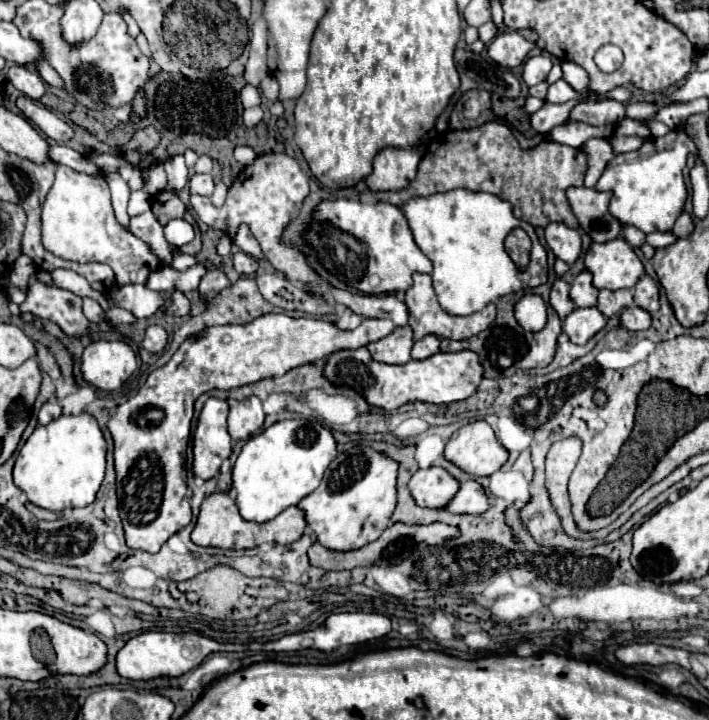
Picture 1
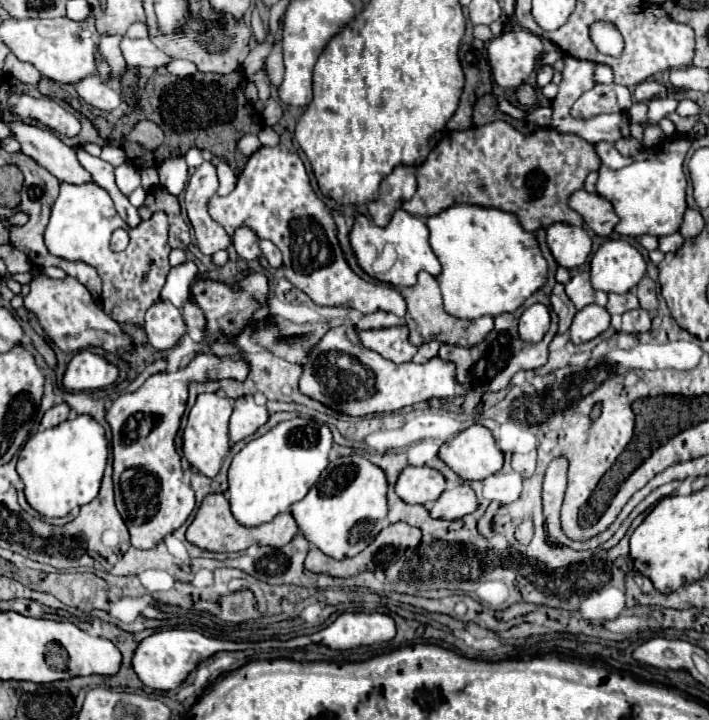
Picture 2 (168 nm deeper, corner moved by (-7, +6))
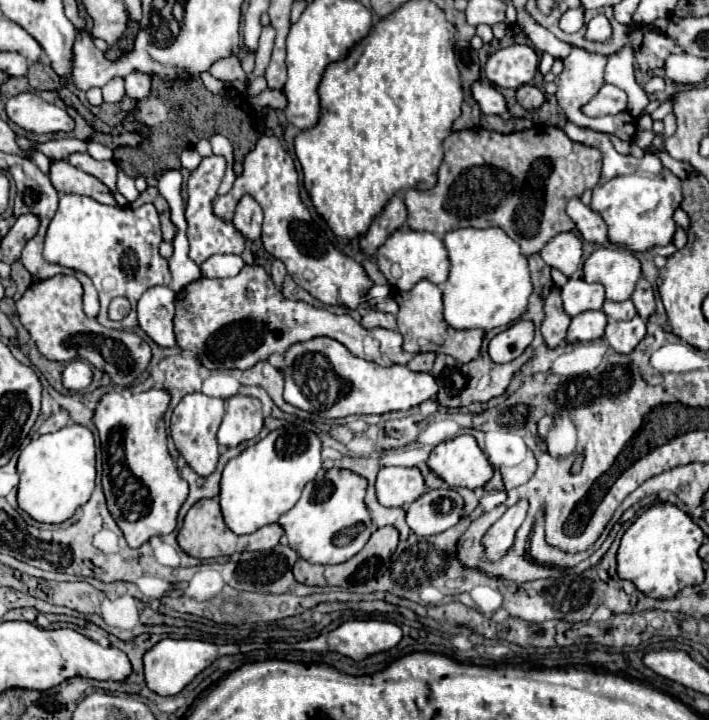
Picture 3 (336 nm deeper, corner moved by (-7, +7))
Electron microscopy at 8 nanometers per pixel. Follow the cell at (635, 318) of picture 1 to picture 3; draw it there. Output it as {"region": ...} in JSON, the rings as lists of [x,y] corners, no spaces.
{"region":[[[635,316],[629,322],[609,320],[605,328],[605,340],[617,354],[629,354],[645,336],[645,320]]]}

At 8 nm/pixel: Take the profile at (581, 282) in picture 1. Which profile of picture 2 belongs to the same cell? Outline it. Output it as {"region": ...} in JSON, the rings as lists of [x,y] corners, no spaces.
{"region":[[[583,271],[583,273],[577,273],[567,285],[565,285],[565,291],[569,295],[569,299],[575,303],[577,309],[583,309],[585,305],[591,305],[591,303],[607,303],[607,295],[605,293],[599,293],[591,287],[591,279],[589,279],[589,273]]]}

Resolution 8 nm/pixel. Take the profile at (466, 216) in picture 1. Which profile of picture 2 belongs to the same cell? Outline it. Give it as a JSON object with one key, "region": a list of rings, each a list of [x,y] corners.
{"region":[[[451,205],[437,215],[425,219],[429,229],[429,243],[433,253],[437,255],[443,271],[437,277],[443,291],[445,311],[459,319],[477,319],[483,315],[499,315],[505,311],[515,311],[527,297],[539,291],[547,283],[549,265],[539,249],[535,233],[527,233],[519,225],[519,217],[515,213],[507,213],[503,209],[491,209],[481,205]]]}

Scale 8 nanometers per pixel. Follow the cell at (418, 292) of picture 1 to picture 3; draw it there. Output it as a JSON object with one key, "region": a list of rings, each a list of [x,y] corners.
{"region":[[[421,280],[415,288],[409,292],[395,292],[393,298],[399,304],[399,314],[397,314],[397,332],[403,336],[403,350],[407,352],[435,352],[435,354],[449,354],[461,364],[475,360],[479,356],[483,332],[481,330],[455,330],[449,324],[445,324],[443,318],[443,294],[441,290],[427,282]]]}

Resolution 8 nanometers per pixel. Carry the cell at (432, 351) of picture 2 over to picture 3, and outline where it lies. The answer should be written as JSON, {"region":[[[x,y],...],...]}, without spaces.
{"region":[[[419,352],[415,354],[415,358],[407,364],[407,368],[411,368],[413,372],[431,372],[435,362],[435,354],[433,352]]]}

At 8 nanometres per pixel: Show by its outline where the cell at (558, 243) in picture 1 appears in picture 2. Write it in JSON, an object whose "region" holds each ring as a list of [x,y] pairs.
{"region":[[[555,223],[547,229],[547,245],[555,261],[567,269],[583,265],[591,253],[591,237],[587,231],[567,223]]]}

